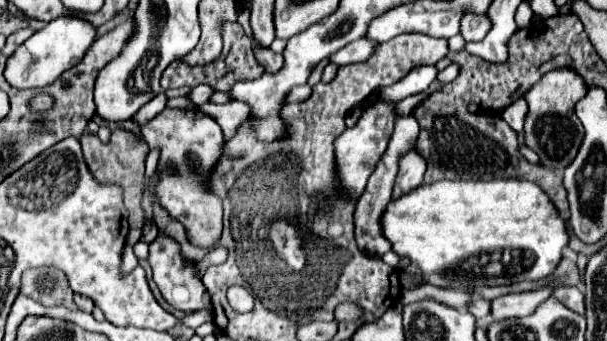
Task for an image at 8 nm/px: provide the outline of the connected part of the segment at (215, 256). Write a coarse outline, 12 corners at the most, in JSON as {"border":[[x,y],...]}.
{"border":[[223,246],[210,249],[197,264],[197,277],[201,278],[208,267],[226,261],[228,251]]}

